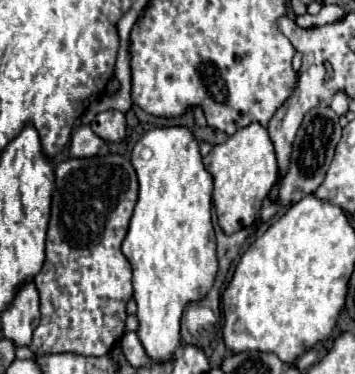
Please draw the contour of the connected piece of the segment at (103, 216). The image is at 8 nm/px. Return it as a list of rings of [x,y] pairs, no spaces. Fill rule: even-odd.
[[[120,154],[68,158],[56,166],[52,212],[46,236],[46,260],[34,284],[40,294],[40,324],[34,330],[30,350],[34,354],[74,352],[82,356],[104,356],[124,336],[126,304],[132,298],[132,270],[120,246],[128,232],[128,222],[138,198],[136,172],[128,158]]]

